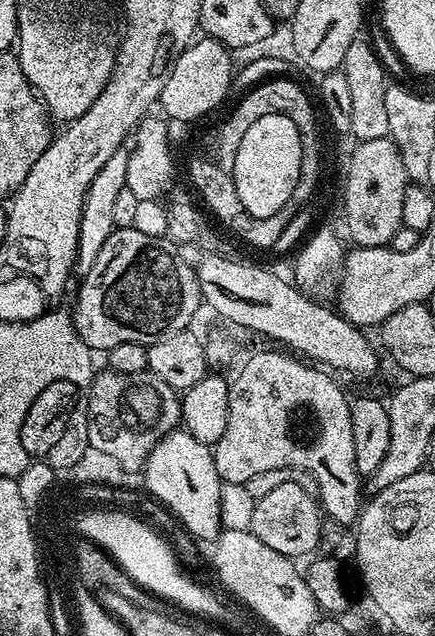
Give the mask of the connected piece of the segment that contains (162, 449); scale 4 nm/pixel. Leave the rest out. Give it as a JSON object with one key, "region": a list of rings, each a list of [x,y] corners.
{"region":[[[186,431],[168,433],[153,447],[141,470],[146,492],[162,503],[200,543],[218,541],[223,529],[221,493],[224,482],[219,479],[212,446],[197,443]]]}

